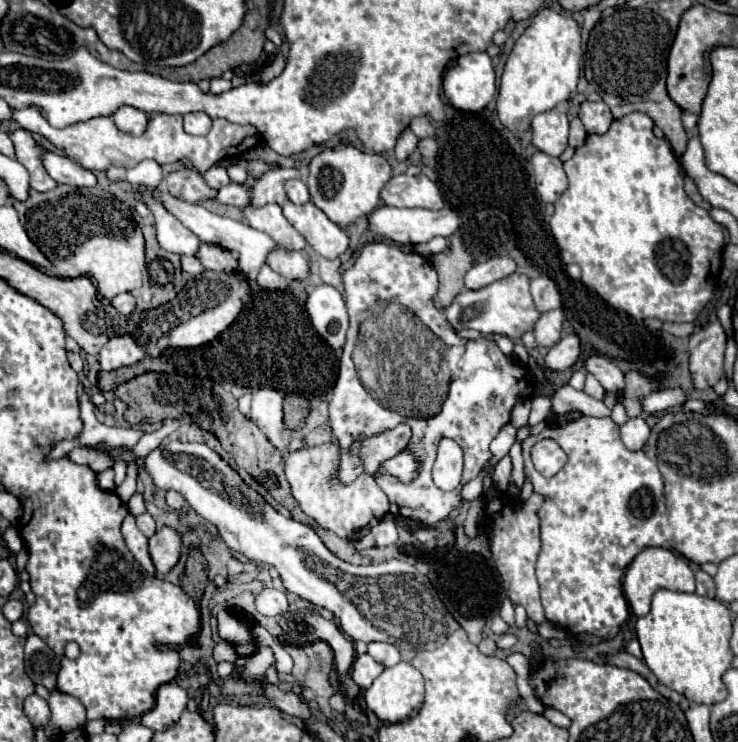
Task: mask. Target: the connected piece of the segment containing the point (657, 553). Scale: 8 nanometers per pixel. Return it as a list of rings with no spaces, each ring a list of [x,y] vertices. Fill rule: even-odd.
[[[647,547],[643,549],[635,559],[633,563],[627,567],[625,571],[625,581],[623,581],[623,591],[625,591],[625,597],[633,609],[633,613],[637,617],[641,615],[647,615],[647,611],[651,609],[651,599],[653,599],[653,593],[657,589],[671,589],[671,591],[685,591],[685,593],[693,593],[695,591],[695,577],[693,577],[693,571],[689,569],[689,563],[685,557],[665,549],[665,547]]]

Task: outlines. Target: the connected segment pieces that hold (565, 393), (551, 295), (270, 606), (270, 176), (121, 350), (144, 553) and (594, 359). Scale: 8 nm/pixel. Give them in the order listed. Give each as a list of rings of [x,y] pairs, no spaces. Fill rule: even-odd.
[[[563,385],[561,389],[557,389],[551,401],[555,415],[565,415],[569,411],[579,411],[583,415],[593,415],[593,417],[611,415],[611,411],[605,407],[603,401],[593,399],[583,391],[575,391],[571,385]]]
[[[537,277],[531,281],[531,295],[539,313],[547,313],[561,307],[561,295],[549,277]]]
[[[263,589],[255,603],[257,611],[263,615],[283,615],[287,611],[287,597],[275,589]]]
[[[267,169],[251,187],[251,197],[249,197],[249,207],[263,207],[265,203],[277,203],[281,205],[287,195],[283,191],[283,183],[287,179],[297,179],[299,171],[297,169]]]
[[[123,333],[123,335],[115,335],[111,337],[101,353],[99,353],[99,363],[103,371],[113,371],[119,369],[123,365],[131,365],[137,363],[145,357],[145,349],[139,347],[139,343],[135,341],[133,335]]]
[[[127,515],[125,521],[123,521],[123,537],[125,537],[125,543],[129,547],[129,551],[135,555],[135,559],[143,565],[143,569],[149,573],[149,575],[155,575],[155,565],[151,561],[151,555],[149,555],[149,547],[147,547],[147,537],[137,529],[135,525],[135,519],[133,515]]]
[[[591,355],[585,361],[585,371],[591,373],[605,389],[609,391],[623,391],[625,383],[623,383],[623,371],[605,355]]]

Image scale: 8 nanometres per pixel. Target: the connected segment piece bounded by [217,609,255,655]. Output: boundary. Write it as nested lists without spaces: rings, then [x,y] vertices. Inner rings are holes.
[[[229,609],[219,611],[219,615],[217,615],[219,635],[223,639],[227,639],[229,643],[235,643],[239,655],[251,655],[251,653],[255,653],[255,645],[251,641],[251,631],[249,631],[251,625],[243,619],[237,619],[237,617],[239,615],[235,615]]]

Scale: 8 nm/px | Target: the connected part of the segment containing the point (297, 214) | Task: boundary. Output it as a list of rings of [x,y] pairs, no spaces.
[[[285,201],[283,215],[321,257],[337,259],[349,249],[347,233],[313,203],[297,207],[291,201]]]

